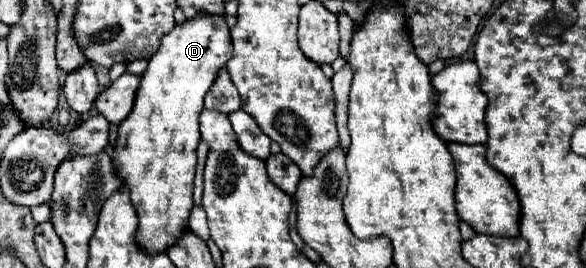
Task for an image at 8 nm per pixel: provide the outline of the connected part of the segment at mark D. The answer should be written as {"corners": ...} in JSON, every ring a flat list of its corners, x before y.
{"corners":[[194,16,182,24,176,24,172,32,164,34,160,40,160,48,148,60,146,72,140,76,140,86,136,90,136,100,130,116,118,126,116,140,116,156,114,166,116,174,128,184,130,200,140,218,136,240,148,252,164,252,168,246,176,242,176,236,188,226,188,216,192,210,192,186,196,172,196,148,200,142,200,126,198,118,204,110,204,96,214,84,220,68,232,56,230,44,230,28,226,24,226,16]]}

